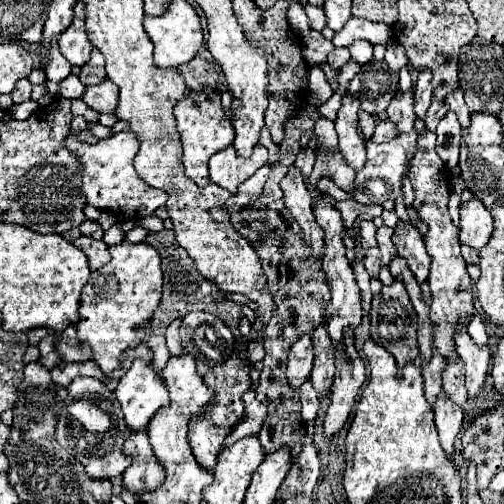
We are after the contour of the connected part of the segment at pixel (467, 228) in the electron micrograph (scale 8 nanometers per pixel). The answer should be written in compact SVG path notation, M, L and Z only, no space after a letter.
M471 198L469 202L461 204L461 224L459 224L461 244L481 250L489 242L491 230L493 230L491 212L477 198Z

